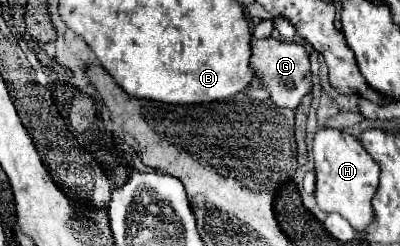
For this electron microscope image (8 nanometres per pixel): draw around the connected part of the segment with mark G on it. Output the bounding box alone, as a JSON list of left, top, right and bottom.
[251,39,311,109]

